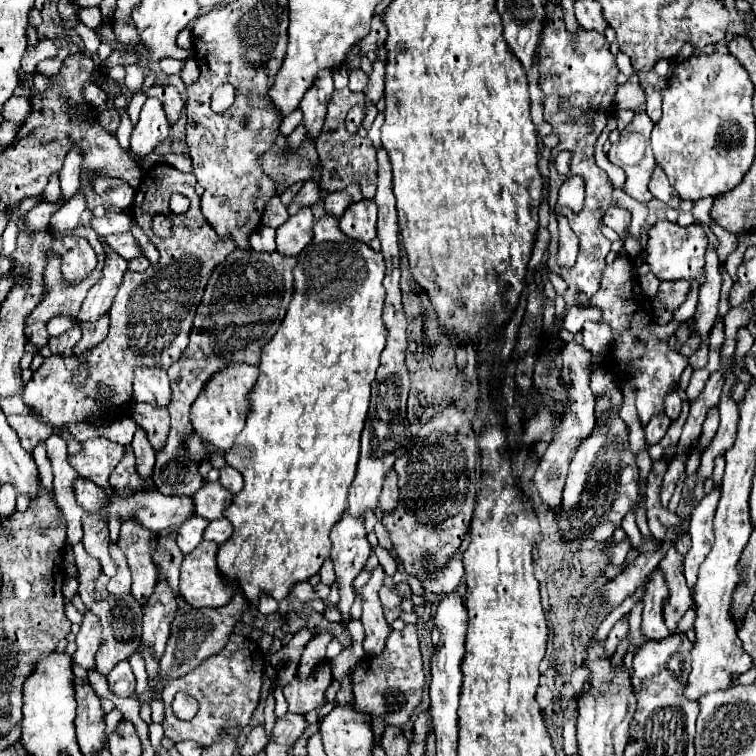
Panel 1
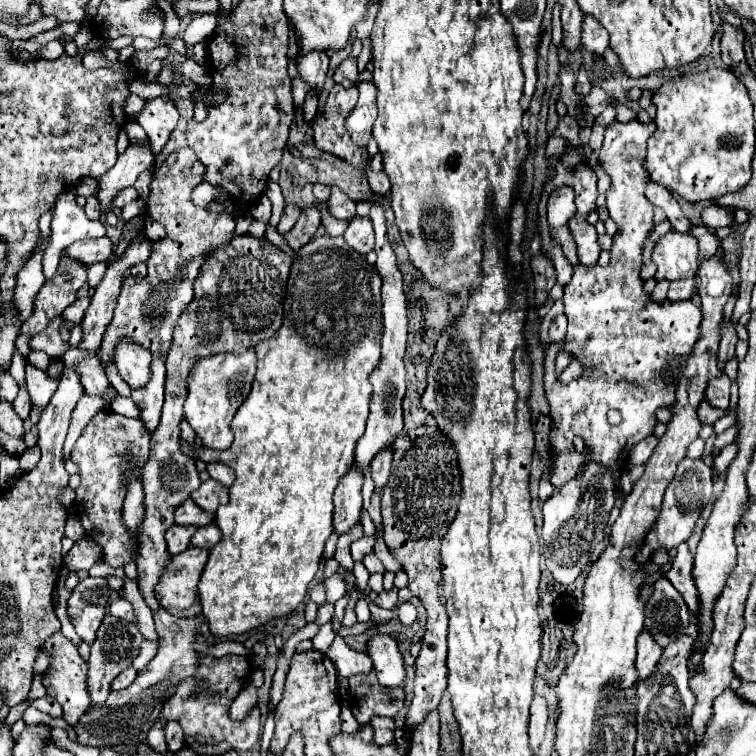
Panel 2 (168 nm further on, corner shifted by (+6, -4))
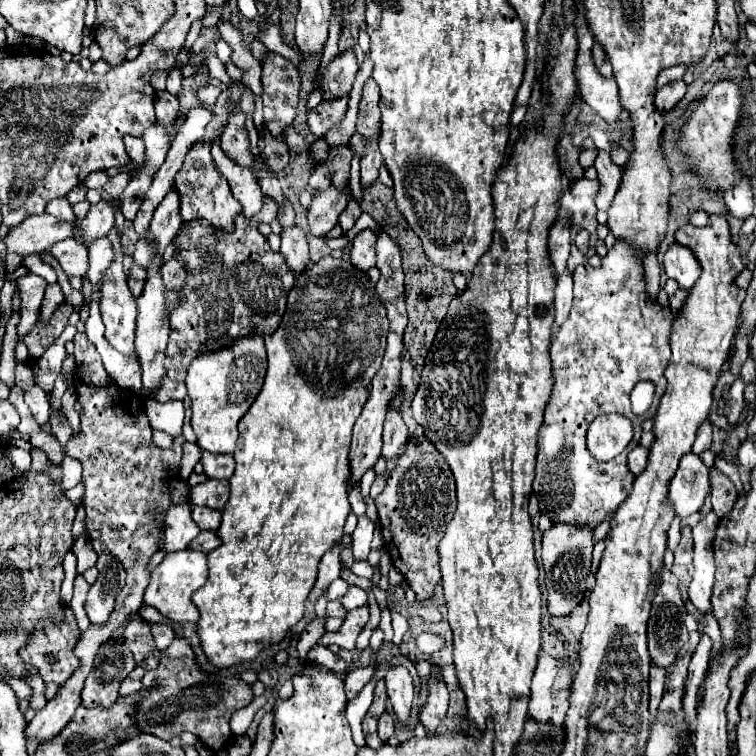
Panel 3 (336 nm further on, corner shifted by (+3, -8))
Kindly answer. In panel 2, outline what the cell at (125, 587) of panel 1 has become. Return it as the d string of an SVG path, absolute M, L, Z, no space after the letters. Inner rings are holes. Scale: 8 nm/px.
M114 598L110 602L110 614L112 616L118 616L118 618L126 618L126 620L132 620L134 622L134 614L132 614L132 604L124 598Z

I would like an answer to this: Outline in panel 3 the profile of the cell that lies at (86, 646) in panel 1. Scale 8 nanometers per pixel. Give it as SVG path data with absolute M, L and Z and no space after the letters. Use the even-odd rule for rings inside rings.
M99 554L97 570L99 578L87 594L85 610L93 624L105 624L109 614L113 612L115 598L123 588L125 572L123 568L119 568L119 560L115 560L115 556L103 556L103 554Z

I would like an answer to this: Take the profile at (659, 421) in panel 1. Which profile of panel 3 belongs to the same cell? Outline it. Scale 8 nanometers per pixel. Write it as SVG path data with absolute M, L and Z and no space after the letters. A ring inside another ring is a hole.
M637 446L637 448L633 448L633 450L629 452L627 466L629 466L629 470L631 470L635 476L639 476L639 474L643 472L643 468L645 468L645 464L647 464L647 454L649 454L649 450L643 448L643 446Z

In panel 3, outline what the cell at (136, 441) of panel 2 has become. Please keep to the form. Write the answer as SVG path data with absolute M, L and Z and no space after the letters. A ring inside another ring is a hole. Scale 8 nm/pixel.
M75 334L75 390L77 402L81 404L81 428L67 446L65 454L79 460L83 466L83 486L85 486L85 510L87 510L87 534L93 542L95 552L109 552L113 554L127 572L127 584L119 592L115 600L115 610L111 612L107 624L103 626L89 626L81 636L79 644L75 644L75 656L79 658L79 668L73 672L67 684L59 686L57 694L47 702L43 710L35 714L35 718L27 726L27 738L37 738L39 742L51 740L63 730L63 724L73 718L75 708L81 704L81 690L83 682L91 670L95 652L103 640L111 640L115 632L131 620L133 614L139 612L143 606L143 594L149 584L149 570L147 564L151 556L159 550L159 532L155 532L155 520L147 516L147 508L167 508L167 484L163 478L179 476L181 454L183 454L183 436L175 438L171 450L161 450L151 440L151 424L147 414L143 412L143 404L137 398L129 396L127 390L113 384L107 376L101 356L95 352L93 344L87 344L87 338Z

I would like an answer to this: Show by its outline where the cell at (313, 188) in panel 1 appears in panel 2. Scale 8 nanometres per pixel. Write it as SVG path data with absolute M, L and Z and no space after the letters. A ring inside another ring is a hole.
M288 204L288 206L284 208L284 212L282 212L282 218L280 218L280 224L278 224L278 232L280 232L280 234L288 232L288 230L296 224L298 216L300 216L300 208Z

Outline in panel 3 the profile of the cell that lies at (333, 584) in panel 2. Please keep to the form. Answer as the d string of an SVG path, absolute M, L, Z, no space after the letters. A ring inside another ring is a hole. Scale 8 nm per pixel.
M351 586L349 592L341 598L341 604L343 604L345 610L355 610L355 608L367 604L367 592L357 588L357 586Z

